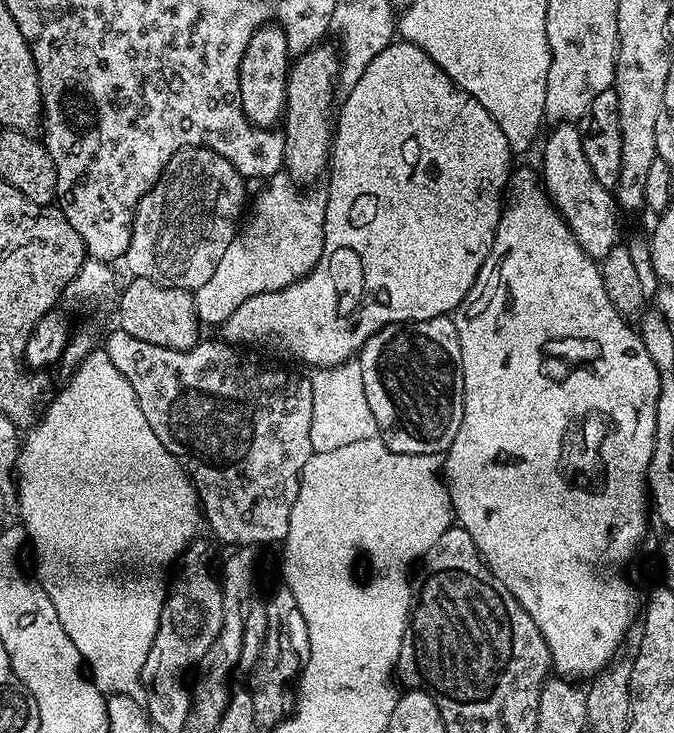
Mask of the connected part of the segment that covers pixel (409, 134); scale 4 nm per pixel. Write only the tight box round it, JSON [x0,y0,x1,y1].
[222,42,514,369]

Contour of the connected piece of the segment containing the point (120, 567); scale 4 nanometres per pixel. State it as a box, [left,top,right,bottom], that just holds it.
[16,347,202,694]

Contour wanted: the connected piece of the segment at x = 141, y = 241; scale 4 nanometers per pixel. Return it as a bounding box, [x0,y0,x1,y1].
[122,146,245,288]

